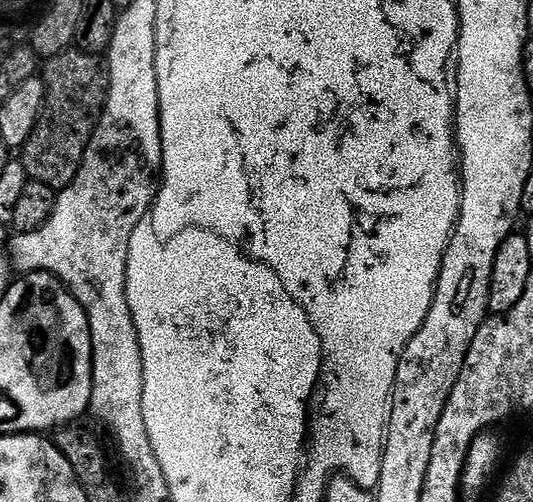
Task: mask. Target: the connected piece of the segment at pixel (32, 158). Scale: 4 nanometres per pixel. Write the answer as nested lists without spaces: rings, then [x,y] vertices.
[[[78,47],[64,50],[50,58],[46,65],[41,80],[47,94],[37,123],[22,147],[21,160],[30,180],[40,181],[50,189],[61,191],[73,183],[91,137],[107,108],[111,74],[102,56],[87,53]]]

